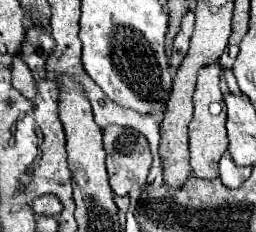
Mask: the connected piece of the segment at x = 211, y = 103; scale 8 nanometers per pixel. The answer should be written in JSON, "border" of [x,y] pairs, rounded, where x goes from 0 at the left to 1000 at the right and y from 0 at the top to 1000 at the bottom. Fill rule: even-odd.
{"border":[[[820,272],[797,280],[773,315],[773,358],[758,392],[758,513],[742,522],[742,720],[766,763],[789,772],[836,772],[852,754],[852,694],[867,659],[891,642],[883,599],[883,461],[875,461],[875,409],[859,392],[859,323],[867,280]]]}

